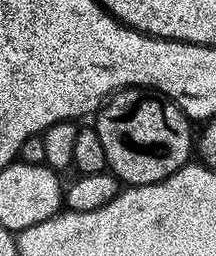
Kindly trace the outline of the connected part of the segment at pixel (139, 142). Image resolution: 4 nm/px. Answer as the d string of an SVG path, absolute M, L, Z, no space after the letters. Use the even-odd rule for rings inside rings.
M123 89L95 114L94 128L106 151L113 177L125 186L153 185L189 164L194 153L194 125L175 103L147 89Z

